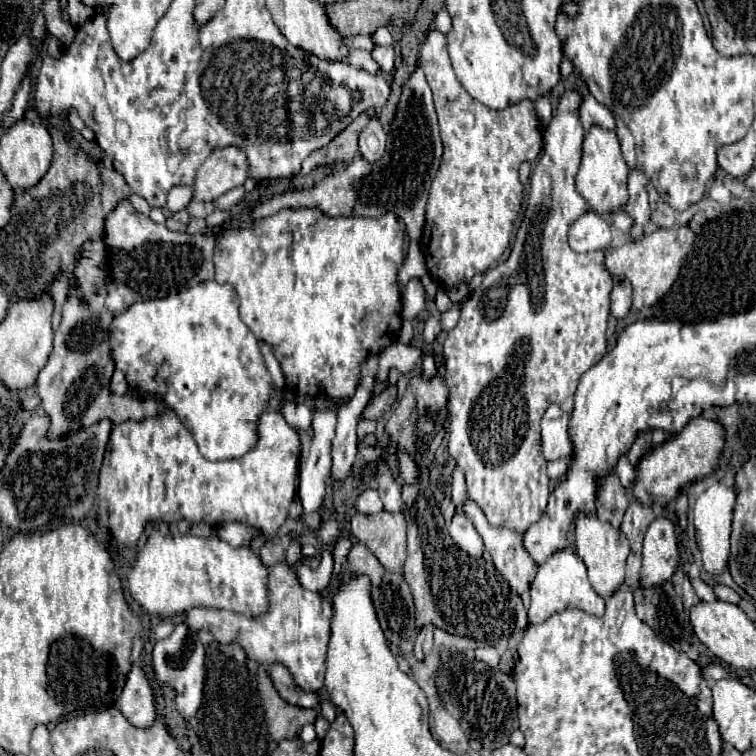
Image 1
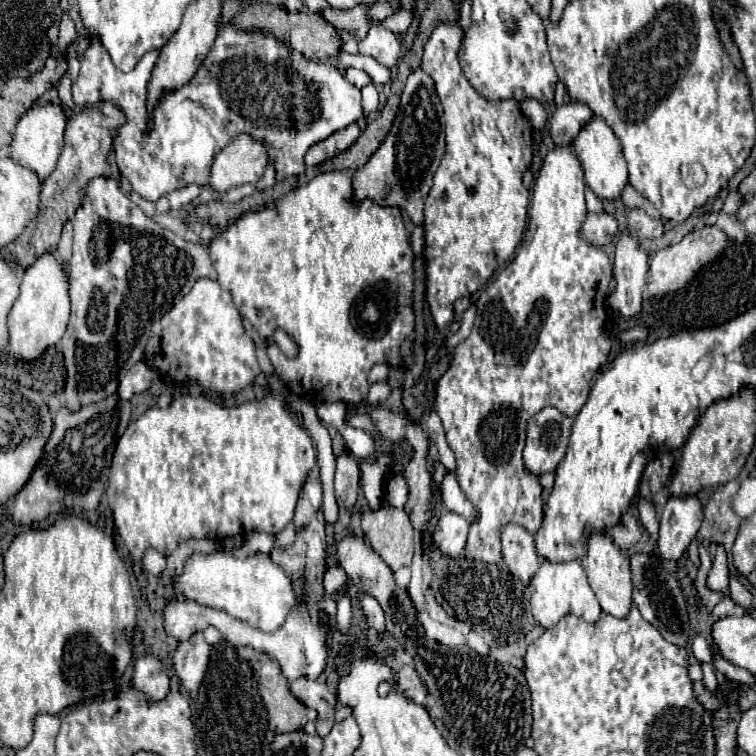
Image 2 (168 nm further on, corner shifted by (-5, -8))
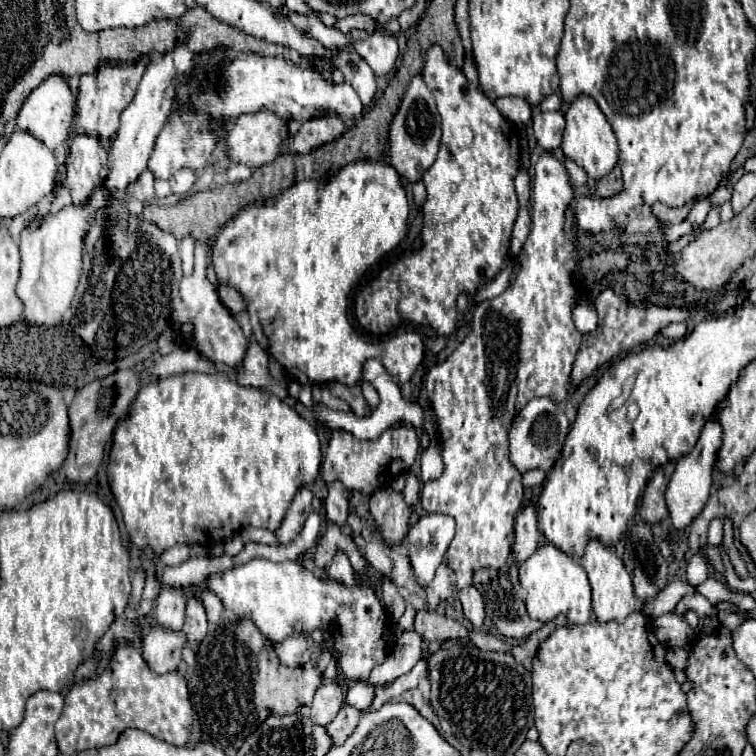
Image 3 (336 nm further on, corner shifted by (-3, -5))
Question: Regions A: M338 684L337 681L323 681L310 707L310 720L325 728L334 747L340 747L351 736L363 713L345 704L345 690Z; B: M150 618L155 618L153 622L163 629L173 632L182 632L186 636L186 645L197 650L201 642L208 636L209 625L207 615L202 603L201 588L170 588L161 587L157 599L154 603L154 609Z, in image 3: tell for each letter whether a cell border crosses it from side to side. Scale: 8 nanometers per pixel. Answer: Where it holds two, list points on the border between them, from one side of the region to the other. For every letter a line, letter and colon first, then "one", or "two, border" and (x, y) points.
A: two, border (344, 703), (330, 722), (323, 726)
B: two, border (201, 601), (196, 597), (190, 597), (187, 600), (182, 630)

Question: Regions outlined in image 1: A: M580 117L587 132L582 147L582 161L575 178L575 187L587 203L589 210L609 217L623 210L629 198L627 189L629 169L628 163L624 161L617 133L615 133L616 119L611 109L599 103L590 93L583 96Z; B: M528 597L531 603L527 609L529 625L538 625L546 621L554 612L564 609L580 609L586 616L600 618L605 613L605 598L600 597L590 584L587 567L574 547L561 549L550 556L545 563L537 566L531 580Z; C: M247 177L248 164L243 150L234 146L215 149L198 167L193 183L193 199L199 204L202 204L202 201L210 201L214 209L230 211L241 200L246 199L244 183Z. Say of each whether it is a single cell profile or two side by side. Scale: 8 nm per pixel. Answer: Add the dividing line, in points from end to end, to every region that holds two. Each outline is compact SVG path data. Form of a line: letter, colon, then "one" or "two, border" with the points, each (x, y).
A: two, border (587, 130), (595, 125), (614, 130)
B: one
C: two, border (243, 186), (238, 185), (228, 190), (213, 204)

